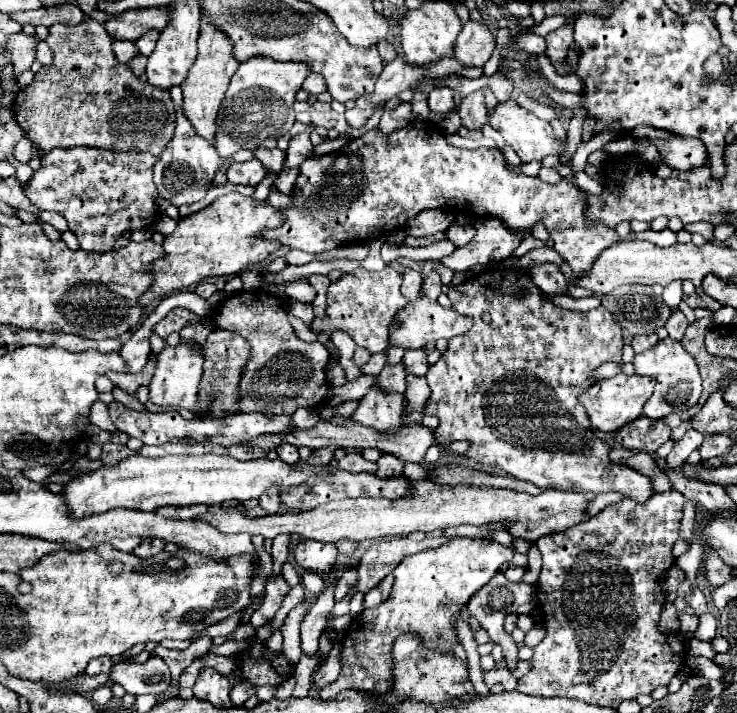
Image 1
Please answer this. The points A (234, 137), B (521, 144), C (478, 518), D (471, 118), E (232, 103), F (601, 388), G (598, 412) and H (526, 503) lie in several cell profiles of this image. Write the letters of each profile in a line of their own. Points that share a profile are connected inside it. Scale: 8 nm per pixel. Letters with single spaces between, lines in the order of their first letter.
A E
B
C H
D
F G

